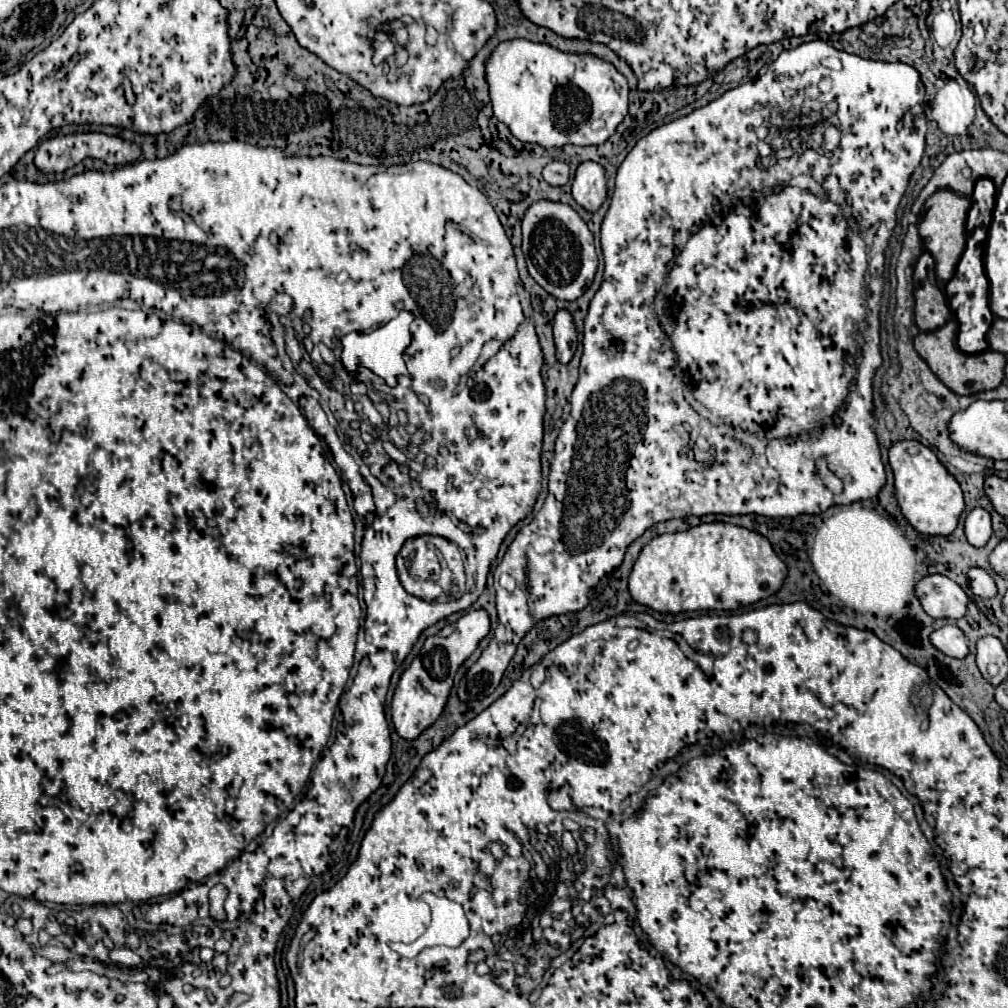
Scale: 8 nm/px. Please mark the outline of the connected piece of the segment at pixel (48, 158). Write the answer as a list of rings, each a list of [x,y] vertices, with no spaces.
[[[89,132],[89,134],[69,134],[69,136],[57,136],[57,138],[51,138],[47,142],[43,142],[37,152],[35,152],[35,166],[39,172],[45,172],[45,174],[61,174],[65,172],[67,168],[79,164],[83,158],[91,156],[91,158],[99,158],[107,164],[117,164],[117,166],[125,166],[125,164],[131,164],[139,158],[141,154],[141,148],[133,142],[125,142],[117,136],[107,136],[107,134],[101,134],[101,132]]]

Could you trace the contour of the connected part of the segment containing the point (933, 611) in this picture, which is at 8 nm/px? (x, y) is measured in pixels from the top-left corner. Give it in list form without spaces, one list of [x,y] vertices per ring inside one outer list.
[[[943,574],[925,576],[915,592],[925,612],[933,618],[963,618],[967,612],[969,596],[957,582]]]

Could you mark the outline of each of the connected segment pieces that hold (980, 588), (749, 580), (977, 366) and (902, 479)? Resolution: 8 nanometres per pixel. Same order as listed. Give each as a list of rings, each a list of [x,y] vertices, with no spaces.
[[[971,568],[967,572],[969,582],[971,582],[971,590],[973,594],[981,596],[981,598],[993,598],[997,594],[997,584],[995,580],[981,568]]]
[[[701,522],[685,532],[653,538],[631,570],[629,592],[657,612],[737,610],[775,594],[785,574],[785,562],[759,532],[729,522]]]
[[[949,320],[943,328],[935,330],[935,332],[921,332],[915,338],[915,350],[921,354],[921,358],[929,364],[929,368],[937,374],[937,378],[951,388],[955,394],[977,394],[983,390],[993,390],[997,388],[1003,380],[1005,380],[1005,354],[997,354],[995,350],[983,350],[981,354],[965,354],[961,350],[957,350],[957,320]]]
[[[903,440],[889,450],[889,464],[895,474],[895,498],[909,524],[921,534],[951,534],[957,528],[957,520],[965,508],[963,490],[939,462],[937,454],[921,442]]]

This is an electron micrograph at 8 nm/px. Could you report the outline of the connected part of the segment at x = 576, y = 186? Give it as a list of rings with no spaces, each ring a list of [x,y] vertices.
[[[583,162],[573,180],[573,198],[585,208],[595,212],[607,198],[605,168],[597,162]]]

